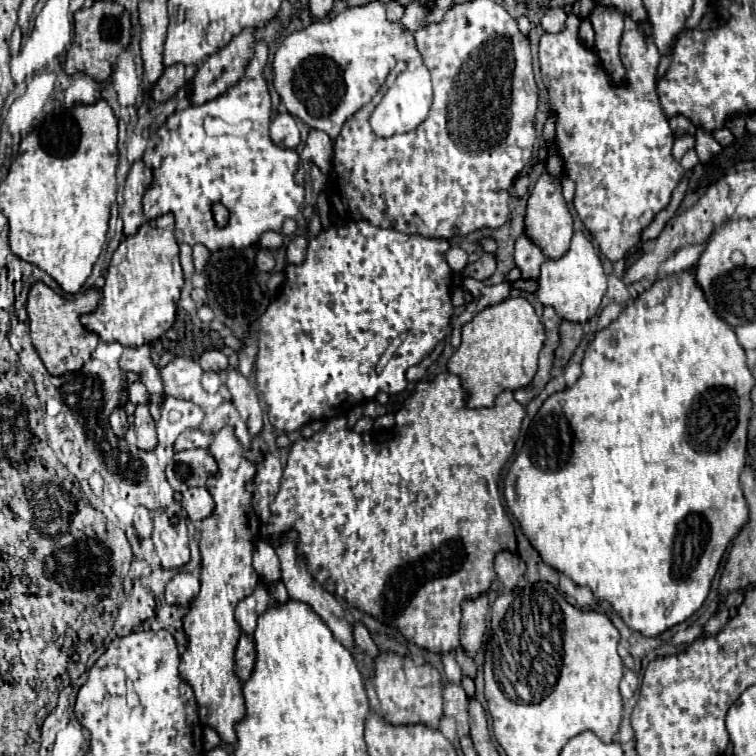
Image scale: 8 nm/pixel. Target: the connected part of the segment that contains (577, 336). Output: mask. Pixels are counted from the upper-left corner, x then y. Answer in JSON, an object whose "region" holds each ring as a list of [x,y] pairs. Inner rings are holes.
{"region":[[[562,321],[558,331],[560,331],[560,345],[554,353],[554,367],[564,367],[572,357],[574,349],[578,347],[584,331],[580,323],[572,323],[572,321]]]}

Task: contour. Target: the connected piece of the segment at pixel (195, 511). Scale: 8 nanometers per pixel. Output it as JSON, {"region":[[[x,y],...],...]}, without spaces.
{"region":[[[194,487],[194,489],[188,489],[184,493],[182,507],[186,509],[188,519],[202,521],[202,519],[212,515],[212,511],[214,511],[214,499],[212,499],[212,495],[208,493],[206,487]]]}

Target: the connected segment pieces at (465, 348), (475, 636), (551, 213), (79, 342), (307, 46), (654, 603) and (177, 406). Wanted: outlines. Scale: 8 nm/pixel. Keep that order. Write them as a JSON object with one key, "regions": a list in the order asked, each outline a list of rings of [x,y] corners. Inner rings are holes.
{"regions":[[[[504,299],[498,305],[486,307],[470,323],[462,327],[462,343],[448,359],[448,371],[460,377],[466,391],[466,407],[490,407],[502,391],[526,387],[538,367],[538,353],[544,345],[544,325],[534,313],[534,307],[522,299]]],[[[486,595],[476,599],[468,599],[462,605],[462,623],[460,623],[460,647],[466,655],[476,657],[482,647],[486,633],[486,615],[489,611],[489,601]]],[[[542,173],[542,177],[538,179],[538,183],[534,185],[530,197],[528,197],[528,205],[526,205],[526,217],[524,217],[524,233],[530,237],[530,241],[534,245],[538,245],[542,249],[542,253],[548,259],[558,259],[566,253],[566,249],[570,247],[570,239],[572,239],[572,215],[568,211],[568,205],[562,197],[562,187],[560,183],[550,177],[548,173]]],[[[34,283],[28,293],[28,321],[30,321],[30,335],[34,341],[34,347],[44,361],[46,369],[50,375],[62,375],[66,371],[78,371],[92,355],[92,351],[98,345],[98,335],[90,333],[82,327],[80,315],[92,313],[98,303],[100,303],[100,291],[98,289],[88,289],[82,291],[74,297],[62,297],[54,293],[48,285],[44,283]]],[[[374,1],[344,9],[336,17],[314,21],[304,31],[286,37],[274,57],[274,87],[292,115],[336,139],[346,119],[378,93],[396,61],[414,61],[420,83],[430,81],[422,55],[414,49],[414,35],[402,29],[400,23],[390,23],[384,5]],[[368,27],[372,27],[372,37],[366,33]],[[374,27],[378,29],[374,31]],[[308,93],[314,95],[308,99]]],[[[692,271],[674,273],[664,281],[658,279],[632,303],[624,305],[620,317],[598,331],[596,339],[586,349],[580,379],[564,391],[552,393],[538,409],[528,427],[524,447],[518,459],[512,463],[505,480],[508,481],[504,486],[506,504],[510,510],[518,509],[512,513],[520,523],[522,533],[540,553],[544,563],[568,575],[576,585],[588,585],[596,599],[606,599],[626,621],[626,625],[630,625],[630,629],[646,633],[646,637],[656,637],[698,611],[710,591],[710,583],[718,571],[728,543],[748,521],[748,507],[740,483],[734,481],[734,477],[726,477],[726,465],[722,465],[722,457],[726,457],[726,453],[742,453],[742,461],[746,461],[746,429],[752,413],[752,385],[754,377],[746,365],[744,349],[740,347],[732,327],[720,319],[716,309],[708,303]]],[[[166,397],[162,403],[162,417],[156,423],[158,445],[164,449],[172,449],[176,437],[184,429],[200,427],[202,417],[204,417],[204,411],[196,403],[176,399],[176,397]]]]}

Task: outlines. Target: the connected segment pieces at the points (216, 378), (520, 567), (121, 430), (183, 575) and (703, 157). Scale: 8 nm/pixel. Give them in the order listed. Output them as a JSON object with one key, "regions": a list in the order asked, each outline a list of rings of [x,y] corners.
{"regions":[[[[204,371],[204,375],[202,375],[202,387],[204,387],[204,391],[216,393],[220,389],[220,385],[222,385],[222,381],[220,381],[220,375],[218,373]]],[[[502,551],[498,553],[496,557],[496,575],[498,575],[498,581],[506,587],[506,589],[514,589],[518,579],[524,575],[526,571],[526,563],[516,555],[516,553],[510,553],[510,551]]],[[[116,409],[112,415],[110,415],[110,427],[112,431],[116,433],[116,437],[124,437],[126,429],[128,429],[128,419],[126,419],[126,413],[124,409]]],[[[180,571],[172,581],[166,585],[166,603],[186,607],[194,601],[200,591],[200,579],[194,573]]],[[[696,127],[696,153],[700,157],[700,163],[708,163],[714,155],[722,151],[722,145],[714,139],[714,135],[702,127]]]]}

